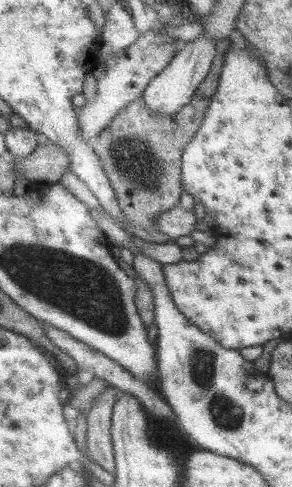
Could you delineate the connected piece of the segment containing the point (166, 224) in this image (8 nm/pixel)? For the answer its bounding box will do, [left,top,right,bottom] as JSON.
[154,206,196,240]

